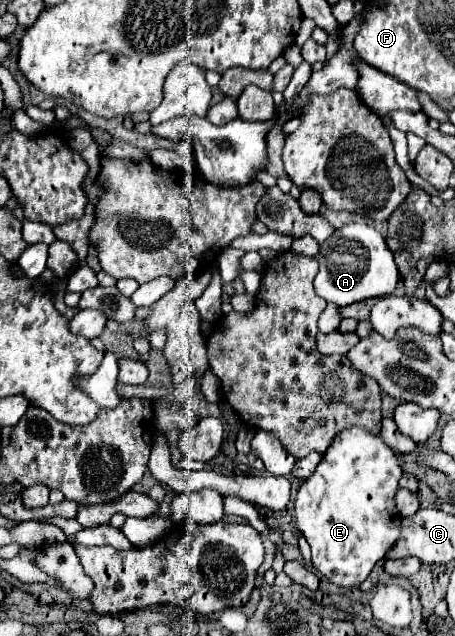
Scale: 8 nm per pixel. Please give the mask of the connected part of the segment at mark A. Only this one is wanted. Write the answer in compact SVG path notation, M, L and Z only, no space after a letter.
M363 223L337 229L325 243L321 243L317 261L319 273L313 281L315 293L327 303L335 303L339 307L371 297L389 297L399 281L399 269L395 265L393 253L385 245L385 239L373 227Z

